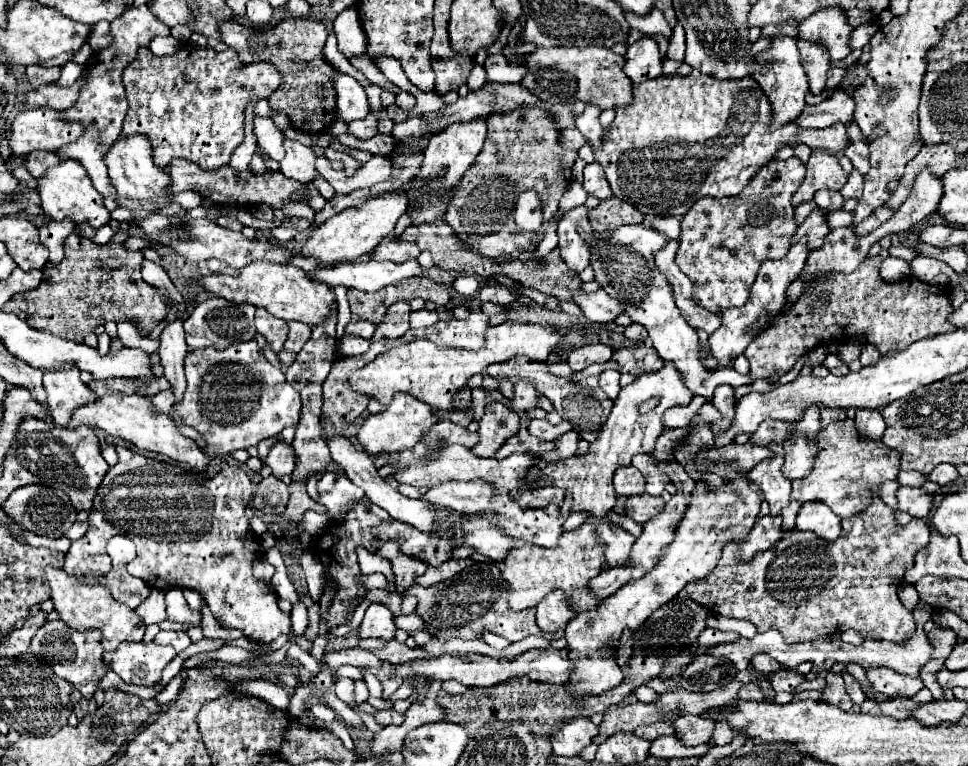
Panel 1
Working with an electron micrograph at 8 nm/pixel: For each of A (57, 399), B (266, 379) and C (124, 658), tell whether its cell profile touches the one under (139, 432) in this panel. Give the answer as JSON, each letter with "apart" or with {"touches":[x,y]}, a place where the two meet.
{"A":{"touches":[78,407]},"B":{"touches":[205,453]},"C":"apart"}

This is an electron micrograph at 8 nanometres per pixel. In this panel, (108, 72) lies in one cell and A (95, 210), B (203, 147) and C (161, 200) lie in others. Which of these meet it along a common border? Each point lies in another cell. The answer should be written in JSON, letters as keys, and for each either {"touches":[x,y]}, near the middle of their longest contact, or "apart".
{"A":{"touches":[86,172]},"B":{"touches":[124,87]},"C":{"touches":[113,184]}}

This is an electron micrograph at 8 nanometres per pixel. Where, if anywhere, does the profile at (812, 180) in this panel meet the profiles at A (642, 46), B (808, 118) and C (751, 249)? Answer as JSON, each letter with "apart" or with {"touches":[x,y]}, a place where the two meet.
{"A":"apart","B":"apart","C":{"touches":[799,186]}}

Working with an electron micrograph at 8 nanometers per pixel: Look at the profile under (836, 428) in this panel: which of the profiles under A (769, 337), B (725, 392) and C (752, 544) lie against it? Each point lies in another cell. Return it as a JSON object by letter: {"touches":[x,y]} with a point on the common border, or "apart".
{"A":"apart","B":"apart","C":{"touches":[781,525]}}

